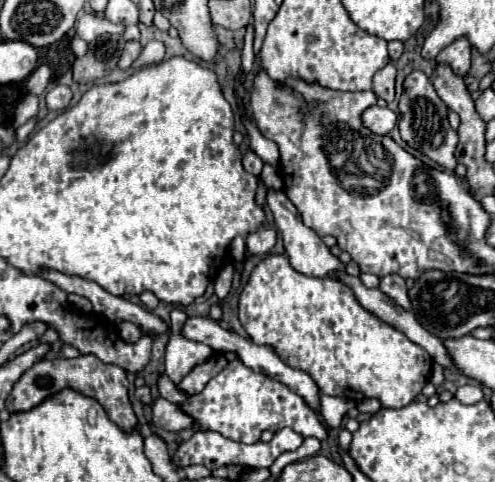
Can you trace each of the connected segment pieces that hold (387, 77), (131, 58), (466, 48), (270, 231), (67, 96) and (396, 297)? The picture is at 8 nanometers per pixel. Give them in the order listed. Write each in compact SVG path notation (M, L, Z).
M387 64L373 78L373 92L385 102L393 102L395 98L395 66Z
M127 42L127 44L125 44L125 50L123 50L121 58L119 58L119 68L121 68L121 70L131 68L131 64L137 60L139 52L141 52L141 44L139 44L139 42Z
M465 36L453 40L437 56L437 62L447 62L453 68L453 72L459 76L465 76L469 72L469 60L471 60L471 44Z
M261 228L247 236L247 250L251 254L267 254L275 246L275 240L277 240L275 228Z
M55 86L47 94L47 108L49 110L63 110L71 102L71 90L67 86Z
M389 274L389 276L383 276L381 278L381 286L379 286L395 304L399 304L401 308L405 310L411 310L411 300L409 300L409 294L407 294L407 286L405 286L405 280L397 274Z

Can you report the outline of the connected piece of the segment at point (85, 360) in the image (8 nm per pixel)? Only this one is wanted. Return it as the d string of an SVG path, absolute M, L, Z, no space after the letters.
M87 354L87 356L79 356L79 358L55 358L55 360L39 360L35 362L13 386L11 394L9 394L9 404L5 404L5 408L9 412L23 412L23 410L31 410L35 404L39 404L41 400L45 400L47 396L63 390L63 388L73 388L85 396L95 398L105 412L109 414L109 418L119 424L123 430L133 430L137 426L137 416L131 408L129 402L129 394L127 394L127 374L123 368L115 366L115 364L105 364L99 358Z

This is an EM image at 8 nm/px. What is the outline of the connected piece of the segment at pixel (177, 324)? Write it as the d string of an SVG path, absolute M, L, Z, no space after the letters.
M173 308L171 310L171 334L169 334L169 344L167 344L167 354L165 354L165 374L177 384L195 364L201 364L207 360L207 356L213 354L211 348L205 344L185 340L181 332L181 324L187 320L187 314L183 308Z

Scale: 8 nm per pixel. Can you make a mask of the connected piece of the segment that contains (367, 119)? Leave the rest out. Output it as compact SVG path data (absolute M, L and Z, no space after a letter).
M377 104L369 106L363 112L361 120L363 120L363 126L375 134L387 134L397 124L397 116L389 108L379 108Z

